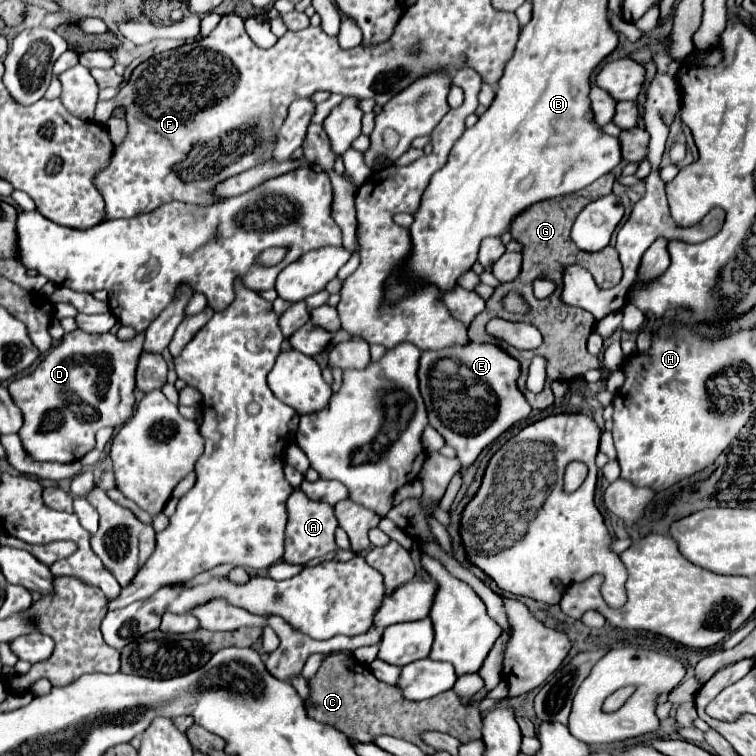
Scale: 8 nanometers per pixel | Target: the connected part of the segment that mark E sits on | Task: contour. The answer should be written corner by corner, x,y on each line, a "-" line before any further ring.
468,343
466,347
452,347
452,349
422,353
418,379
420,379
422,397
428,409
430,425
446,439
450,447
458,451
458,459
462,467
472,465
486,445
490,445
496,437
500,437
516,421
522,421
524,417
528,417
530,405
516,387
518,375
520,375
520,363
492,343
482,343
482,345

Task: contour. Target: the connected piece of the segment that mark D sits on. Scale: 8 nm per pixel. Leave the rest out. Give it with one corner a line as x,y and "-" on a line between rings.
80,329
66,333
62,341
52,347
52,351
36,365
36,369
28,375
12,379
8,391
14,403
22,409
24,425
18,431
24,451
36,461
50,463
72,463
90,453
96,445
96,431
102,427
120,427
132,417
134,409
134,373
136,363
142,353
144,333
138,333
130,341
118,341
116,335
90,335

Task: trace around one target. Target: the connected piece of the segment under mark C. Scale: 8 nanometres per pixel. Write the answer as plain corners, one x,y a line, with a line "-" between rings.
330,653
324,657
316,677
310,681
310,703
306,703
310,717
336,727
360,743
372,743
378,735
392,735
392,729
412,729
408,741
420,745
426,755
434,755
436,749
428,747
420,735
436,727
448,729
444,717
458,717
458,739
462,743
482,737
482,715
478,707
464,705
452,689
426,701
408,701
398,687
378,681
366,665
354,659
352,653

